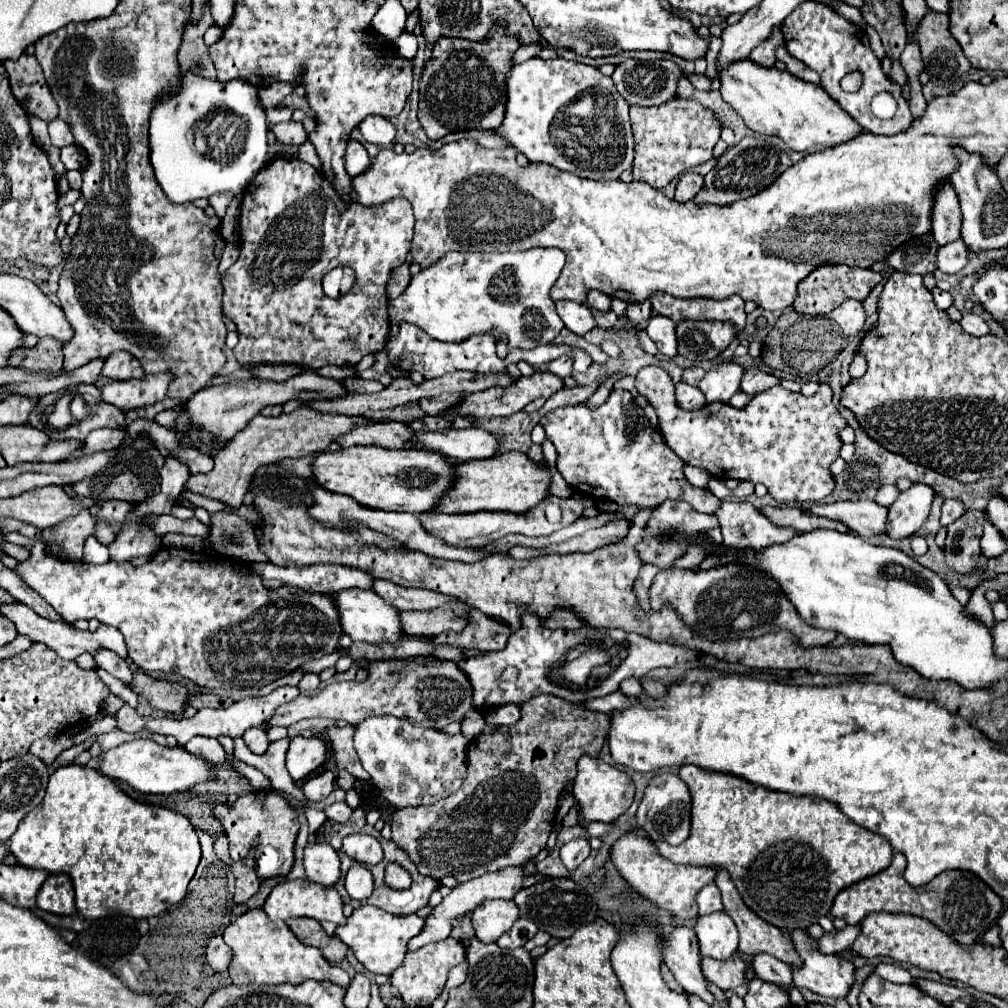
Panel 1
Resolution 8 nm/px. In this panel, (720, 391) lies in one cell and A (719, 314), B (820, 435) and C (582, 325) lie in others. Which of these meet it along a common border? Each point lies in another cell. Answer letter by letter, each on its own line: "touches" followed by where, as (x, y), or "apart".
A: apart
B: touches (717, 401)
C: apart

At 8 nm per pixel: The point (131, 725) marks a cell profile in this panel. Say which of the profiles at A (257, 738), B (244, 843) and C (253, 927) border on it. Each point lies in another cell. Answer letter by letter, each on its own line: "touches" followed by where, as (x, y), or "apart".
A: touches (251, 727)
B: apart
C: apart

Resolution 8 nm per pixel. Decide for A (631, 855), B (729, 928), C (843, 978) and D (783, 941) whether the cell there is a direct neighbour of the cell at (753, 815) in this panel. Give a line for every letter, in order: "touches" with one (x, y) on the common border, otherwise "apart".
A: touches (680, 863)
B: apart
C: touches (798, 927)
D: touches (746, 903)

